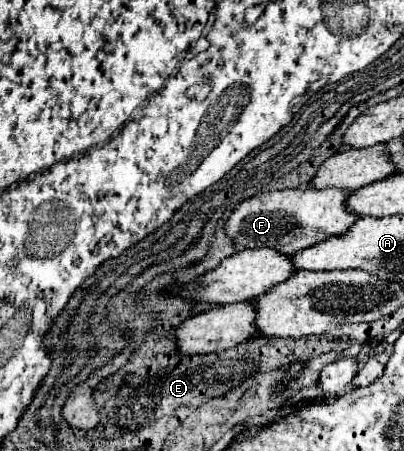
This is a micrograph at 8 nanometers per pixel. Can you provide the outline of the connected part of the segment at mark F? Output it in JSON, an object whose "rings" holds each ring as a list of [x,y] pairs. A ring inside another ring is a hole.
{"rings":[[[295,188],[295,190],[277,190],[257,194],[249,200],[243,200],[227,222],[227,234],[235,240],[235,248],[273,248],[287,256],[297,254],[299,250],[323,242],[323,238],[343,236],[359,220],[357,214],[347,210],[349,192],[341,188]]]}

